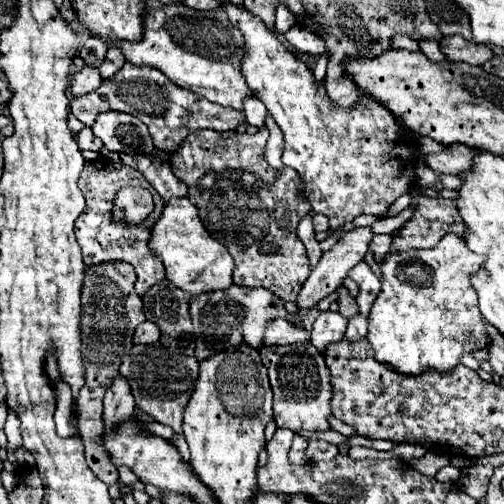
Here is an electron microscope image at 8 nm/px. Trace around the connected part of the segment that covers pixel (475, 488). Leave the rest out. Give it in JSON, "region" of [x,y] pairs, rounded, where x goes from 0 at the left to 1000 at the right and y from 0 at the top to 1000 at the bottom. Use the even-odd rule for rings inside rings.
{"region":[[[937,921],[925,925],[913,940],[913,968],[933,980],[944,992],[956,992],[964,984],[964,968],[972,956],[972,944],[978,942],[980,927],[972,921]]]}

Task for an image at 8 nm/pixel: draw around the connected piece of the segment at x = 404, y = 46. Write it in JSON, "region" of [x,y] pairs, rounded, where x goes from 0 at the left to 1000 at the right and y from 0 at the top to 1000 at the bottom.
{"region":[[[782,71],[778,75],[778,95],[786,99],[813,99],[813,103],[829,103],[833,91],[825,79],[817,79],[813,71]]]}

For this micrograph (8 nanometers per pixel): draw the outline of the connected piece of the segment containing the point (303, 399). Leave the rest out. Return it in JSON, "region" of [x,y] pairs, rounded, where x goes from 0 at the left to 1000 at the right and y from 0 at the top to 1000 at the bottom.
{"region":[[[524,687],[516,694],[520,718],[532,730],[540,778],[544,778],[544,837],[552,849],[571,849],[579,857],[615,853],[647,857],[655,853],[651,825],[659,825],[659,762],[655,734],[639,702],[591,702],[571,687]]]}

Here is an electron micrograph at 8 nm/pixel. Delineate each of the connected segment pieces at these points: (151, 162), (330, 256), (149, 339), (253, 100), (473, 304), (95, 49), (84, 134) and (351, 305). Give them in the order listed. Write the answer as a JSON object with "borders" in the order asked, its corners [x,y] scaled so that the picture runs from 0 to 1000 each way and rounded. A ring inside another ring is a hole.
{"borders":[[[[230,306],[234,317],[258,333],[270,333],[274,341],[282,341],[282,349],[313,377],[313,385],[325,393],[325,401],[333,401],[341,389],[369,389],[369,365],[357,361],[341,333],[333,333],[329,317],[313,317],[302,313],[294,306]]],[[[734,448],[702,452],[702,456],[687,460],[687,464],[683,464],[683,468],[679,468],[679,472],[675,472],[651,500],[639,504],[631,528],[615,540],[611,556],[603,560],[603,567],[599,567],[595,583],[591,583],[591,595],[587,595],[591,619],[587,619],[587,627],[611,623],[611,619],[615,619],[639,591],[647,591],[651,583],[659,583],[659,579],[679,563],[679,556],[690,548],[690,536],[722,512],[722,504],[726,504],[726,496],[730,496],[730,484],[734,484],[738,468],[742,468],[742,460],[738,460]]],[[[294,635],[274,643],[266,659],[266,683],[310,683],[317,675],[317,659],[310,643],[298,643]]],[[[488,190],[484,198],[484,222],[488,222],[488,242],[500,250],[524,250],[528,234],[528,210],[508,194],[508,190]]],[[[885,464],[853,496],[806,496],[774,500],[750,524],[758,536],[758,579],[750,583],[730,627],[730,679],[742,690],[750,718],[774,722],[798,742],[837,742],[849,730],[869,738],[893,738],[921,698],[937,698],[968,683],[960,635],[952,635],[948,587],[933,563],[933,544],[964,520],[960,508],[929,496],[921,476],[901,464]]],[[[183,71],[183,75],[175,75],[167,83],[167,91],[159,99],[159,115],[167,115],[171,127],[183,127],[183,131],[194,135],[202,127],[206,111],[210,111],[210,99],[214,99],[214,91],[202,79],[194,79],[194,75]]],[[[167,254],[163,262],[151,266],[151,282],[159,290],[159,298],[187,298],[187,302],[198,302],[202,298],[202,282],[183,266],[179,254]]],[[[675,567],[671,575],[667,575],[667,583],[671,583],[671,607],[675,607],[675,623],[683,627],[683,631],[698,631],[706,619],[710,619],[710,607],[706,607],[706,595],[694,587],[694,579],[683,571],[683,567]]]]}

